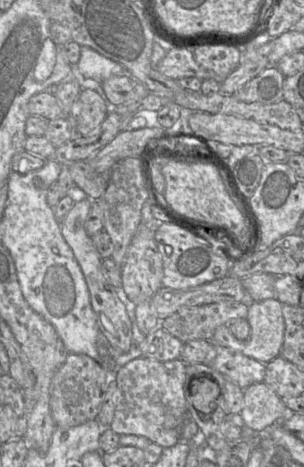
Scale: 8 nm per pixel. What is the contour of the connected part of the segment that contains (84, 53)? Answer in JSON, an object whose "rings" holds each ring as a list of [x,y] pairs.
{"rings":[[[87,46],[81,47],[81,56],[76,67],[84,78],[98,82],[103,82],[113,76],[128,74],[121,64]]]}

